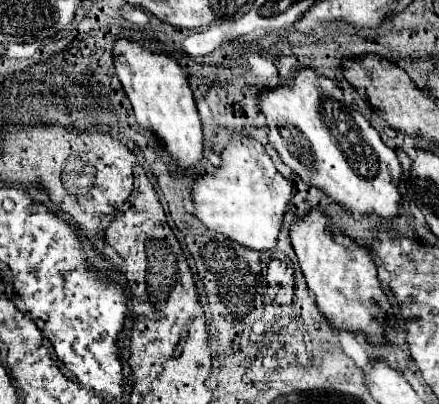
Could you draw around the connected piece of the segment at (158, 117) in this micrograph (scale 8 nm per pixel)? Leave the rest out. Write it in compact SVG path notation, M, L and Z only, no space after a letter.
M125 38L115 42L113 56L117 76L127 92L139 126L153 132L163 142L167 154L179 168L185 170L195 166L195 162L203 158L203 130L193 92L179 64L165 54L153 54L137 42L129 42Z

